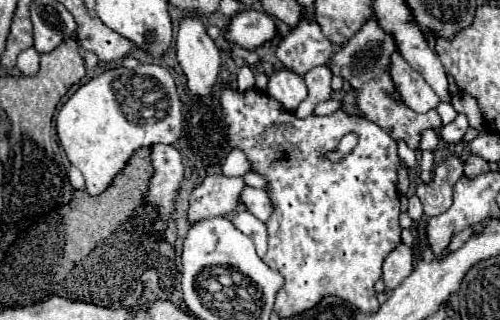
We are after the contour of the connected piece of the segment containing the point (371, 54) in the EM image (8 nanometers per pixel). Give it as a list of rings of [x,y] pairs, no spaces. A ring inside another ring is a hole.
[[[368,20],[360,32],[356,32],[346,46],[342,46],[330,60],[330,70],[332,74],[342,76],[344,80],[348,80],[352,84],[352,88],[356,90],[356,98],[358,98],[358,106],[362,110],[362,114],[372,120],[374,124],[378,124],[384,132],[388,132],[394,140],[404,138],[404,142],[416,150],[418,148],[418,140],[420,140],[420,132],[426,128],[432,128],[434,132],[438,132],[442,128],[442,120],[438,116],[436,110],[430,110],[426,114],[418,114],[414,110],[410,110],[402,100],[400,94],[396,92],[396,86],[388,74],[388,60],[390,54],[396,50],[394,40],[382,32],[378,28],[378,24],[374,20]]]

